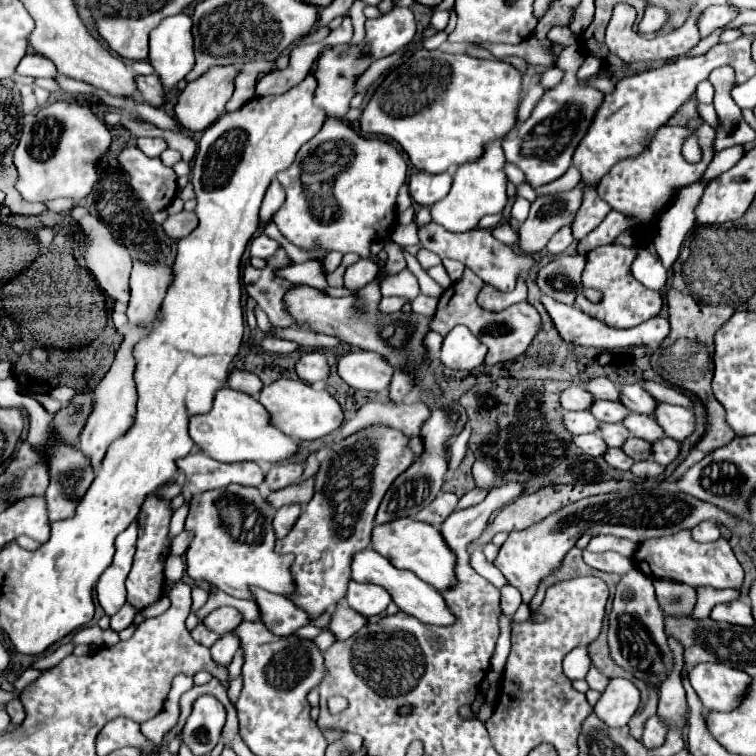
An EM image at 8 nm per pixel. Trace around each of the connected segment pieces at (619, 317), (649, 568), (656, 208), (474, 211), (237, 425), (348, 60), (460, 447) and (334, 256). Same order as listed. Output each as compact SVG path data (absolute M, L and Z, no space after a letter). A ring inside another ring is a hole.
M612 243L608 247L592 249L586 257L588 257L588 261L586 261L586 267L584 267L584 273L582 273L584 287L592 287L592 289L602 293L600 303L592 303L584 295L576 297L576 303L580 305L580 309L586 315L606 323L608 327L616 327L616 329L636 327L636 325L640 325L640 323L658 315L658 311L662 309L660 293L644 287L642 283L638 283L630 275L630 265L636 257L636 247L620 247L620 245Z
M678 531L676 535L666 535L666 537L656 537L656 539L646 539L644 543L638 545L634 553L634 563L636 567L650 579L668 579L668 581L678 581L690 587L700 587L700 585L710 585L716 589L740 589L744 581L744 569L738 563L732 547L728 545L726 539L718 539L714 543L696 543L690 537L690 531Z
M664 125L662 129L654 135L648 151L644 155L638 155L636 159L624 159L612 167L612 171L600 181L598 185L598 195L616 211L628 213L628 217L636 217L638 225L634 227L640 237L650 235L652 221L656 219L656 213L660 213L662 207L666 207L670 191L676 187L686 187L692 183L692 179L700 179L704 173L704 167L708 167L710 159L714 157L712 143L714 143L714 129L710 125L700 125L696 127L696 137L702 149L702 159L698 163L688 163L682 157L682 145L684 139L688 137L688 129L682 126Z
M500 141L490 143L478 161L460 165L454 173L454 183L450 193L442 201L436 201L434 205L430 205L432 221L452 233L464 233L468 229L474 229L484 215L500 213L508 201L506 197L508 177L504 173L504 165L506 165L506 159L504 159Z
M224 387L216 393L210 413L196 415L190 419L190 437L204 453L222 463L262 461L274 465L294 457L300 447L296 439L284 435L278 427L270 423L270 413L258 399L230 387Z
M394 7L390 13L384 13L376 19L366 21L366 37L358 45L334 45L320 53L316 65L312 67L312 75L316 77L314 103L326 111L328 117L344 117L350 109L350 101L356 95L358 77L372 65L372 61L382 59L404 47L416 35L414 13L408 7Z
M466 425L464 431L456 437L456 441L452 443L450 447L450 455L448 455L448 471L454 471L462 459L464 459L464 453L466 453L466 443L468 443L468 437L471 435L470 425Z
M332 251L326 255L323 261L323 267L327 274L332 273L340 265L343 258L343 254L338 251Z

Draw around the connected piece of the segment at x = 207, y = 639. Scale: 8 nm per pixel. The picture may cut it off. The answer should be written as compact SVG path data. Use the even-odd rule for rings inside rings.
M198 623L196 625L196 629L192 631L192 637L194 637L194 641L196 643L200 643L200 645L204 645L204 647L212 647L214 645L214 641L218 641L220 639L220 635L218 633L214 633L214 631L210 631L206 625L202 625L202 623Z

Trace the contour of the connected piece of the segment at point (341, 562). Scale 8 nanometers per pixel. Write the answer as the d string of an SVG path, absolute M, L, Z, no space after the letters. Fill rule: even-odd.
M370 425L350 437L336 439L320 453L314 497L302 505L302 513L292 531L276 541L276 551L294 553L292 575L296 579L296 591L288 597L312 617L344 599L352 555L370 545L374 515L384 493L416 459L408 441L410 437L398 429Z

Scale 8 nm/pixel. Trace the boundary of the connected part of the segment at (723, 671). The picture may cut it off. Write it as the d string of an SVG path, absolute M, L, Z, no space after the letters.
M700 663L690 671L690 683L708 711L734 711L740 707L752 679L720 663Z

